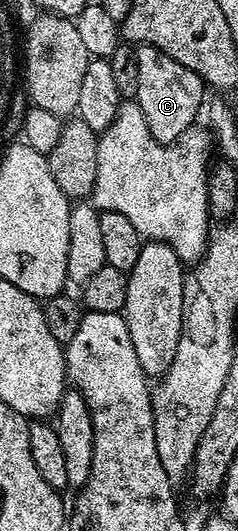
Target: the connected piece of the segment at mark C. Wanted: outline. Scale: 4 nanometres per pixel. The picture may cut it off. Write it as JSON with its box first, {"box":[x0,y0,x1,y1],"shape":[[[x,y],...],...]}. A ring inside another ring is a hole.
{"box":[134,45,205,142],"shape":[[[140,45],[135,52],[137,60],[137,92],[134,101],[138,102],[145,116],[149,132],[159,142],[177,140],[185,131],[196,125],[203,109],[205,84],[197,72],[189,72],[185,64],[177,64],[173,56],[165,56],[152,46]]]}

